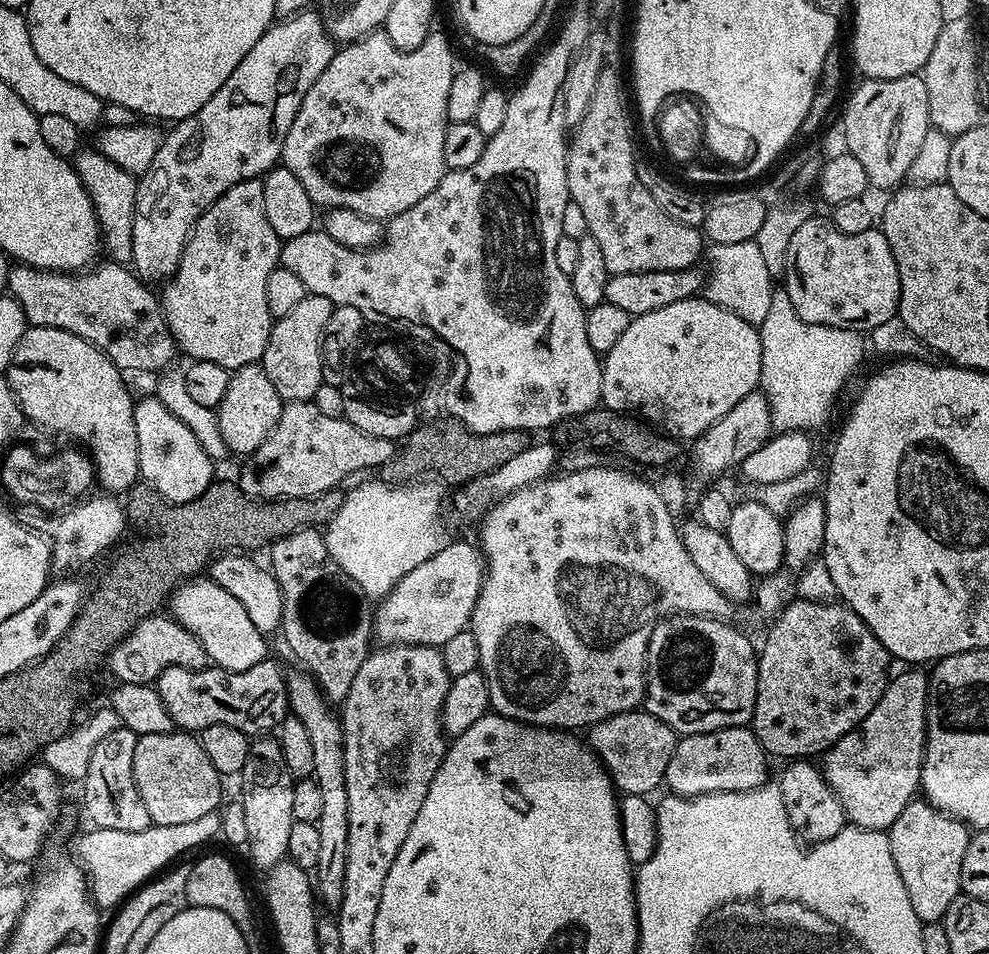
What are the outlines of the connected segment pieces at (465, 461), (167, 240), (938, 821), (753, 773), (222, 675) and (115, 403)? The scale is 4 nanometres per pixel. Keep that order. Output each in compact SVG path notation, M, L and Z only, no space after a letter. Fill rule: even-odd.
M429 420L421 423L416 431L403 441L404 448L402 444L392 460L384 464L382 476L385 481L400 486L419 477L416 476L419 472L437 472L442 479L449 480L452 486L469 484L479 476L487 476L489 472L498 470L498 466L502 466L502 462L510 462L514 454L522 454L526 447L524 438L524 432L495 432L479 436L459 420Z
M305 10L296 16L280 18L267 28L250 46L250 54L238 62L234 74L226 78L226 82L194 114L185 120L175 121L172 128L161 139L158 154L154 154L154 162L139 177L136 186L136 205L134 206L134 230L132 241L134 250L130 261L137 276L145 282L160 280L167 282L180 269L182 250L192 233L192 227L198 218L213 204L230 186L238 186L238 182L246 182L263 177L265 172L281 163L280 151L286 142L286 134L290 130L290 122L294 122L294 114L298 114L298 106L302 106L302 98L306 98L306 90L318 82L318 74L326 70L334 51L334 41L329 36L319 11Z
M913 798L887 829L892 857L906 886L906 894L910 894L910 906L914 906L914 914L918 914L924 924L943 921L950 902L960 892L960 866L948 856L927 856L920 848L956 848L956 852L962 854L968 840L960 837L959 827L956 817L935 808L927 799Z
M747 727L719 728L713 732L698 732L688 734L677 743L674 754L676 760L670 758L671 764L712 764L712 768L700 768L700 772L688 772L688 768L680 768L680 772L672 772L672 768L666 766L664 784L669 793L677 796L701 796L711 792L745 792L760 787L769 779L766 753L756 741L756 735Z
M266 658L250 670L228 672L224 668L182 668L174 666L162 672L154 681L156 693L162 698L166 710L170 710L173 725L177 729L193 734L200 733L206 726L221 724L242 730L249 738L268 734L279 729L285 716L289 715L288 681L285 669L280 669Z
M30 326L18 342L12 365L6 373L8 384L20 403L20 409L29 421L41 424L52 432L73 436L81 440L83 447L91 455L95 464L95 479L108 494L124 494L135 484L140 474L138 466L138 434L134 434L134 396L124 385L125 373L116 367L114 361L102 350L98 350L89 340L78 338L57 328Z

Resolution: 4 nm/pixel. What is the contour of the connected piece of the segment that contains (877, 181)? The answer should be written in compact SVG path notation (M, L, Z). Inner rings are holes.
M917 74L889 80L865 79L860 83L864 84L858 85L853 90L852 97L849 98L842 115L846 130L846 146L851 156L858 158L858 162L862 162L862 170L866 170L866 178L873 189L892 190L907 177L911 162L917 157L918 150L925 141L926 132L930 128L930 106L926 94L926 82L923 75Z

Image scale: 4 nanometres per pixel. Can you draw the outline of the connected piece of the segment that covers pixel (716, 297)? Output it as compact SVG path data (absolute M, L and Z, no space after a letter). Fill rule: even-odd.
M753 240L746 242L732 242L722 244L712 244L706 252L706 260L710 270L707 269L705 277L704 296L712 304L722 306L731 313L738 314L743 321L750 322L752 325L759 327L766 320L770 312L770 302L774 294L774 278L769 274L768 269L763 261L761 251Z

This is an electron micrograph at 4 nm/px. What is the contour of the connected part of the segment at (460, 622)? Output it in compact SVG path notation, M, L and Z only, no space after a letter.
M453 539L447 546L444 547L438 554L434 554L430 558L426 558L426 562L422 562L422 566L414 566L414 570L410 570L410 574L403 576L390 591L375 605L375 621L374 621L374 636L381 645L420 645L422 647L432 647L439 649L446 642L450 642L450 638L454 638L454 634L465 631L469 627L472 619L472 611L480 597L480 587L484 584L484 574L486 571L486 561L484 553L475 543L467 544L464 540Z

